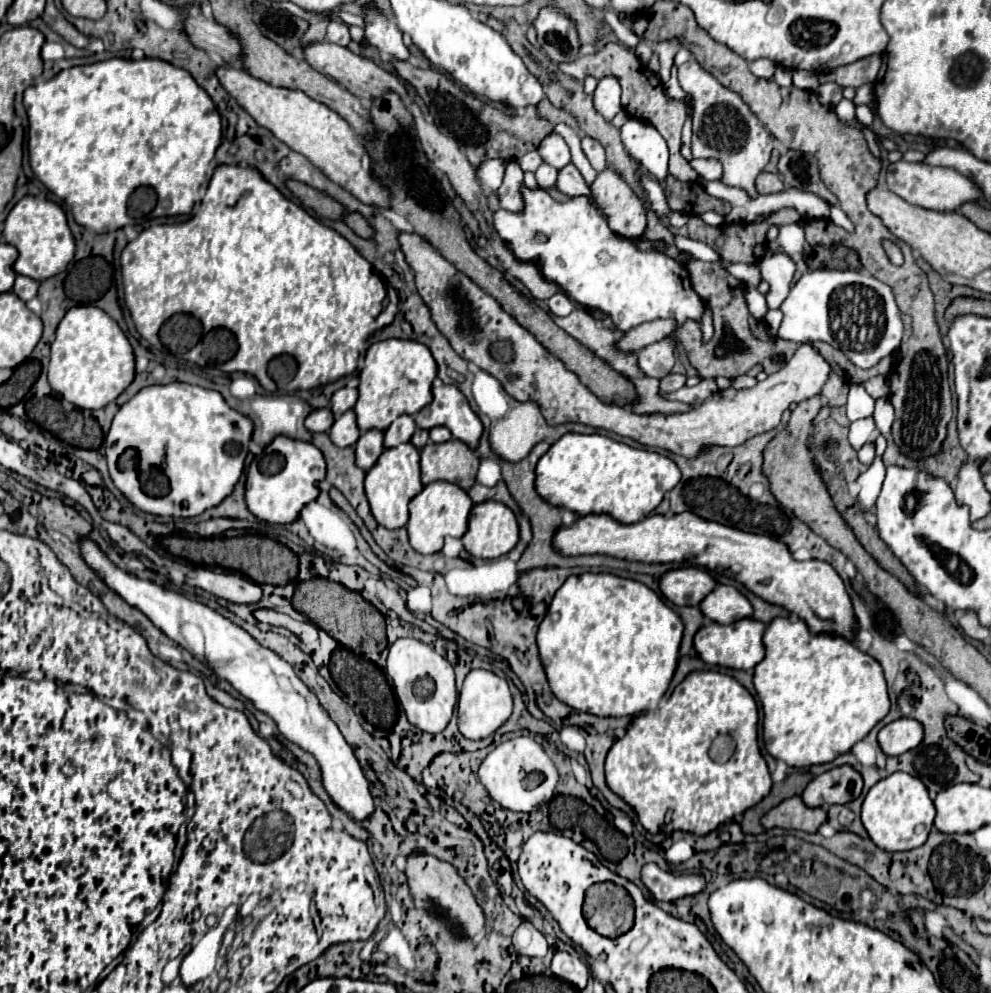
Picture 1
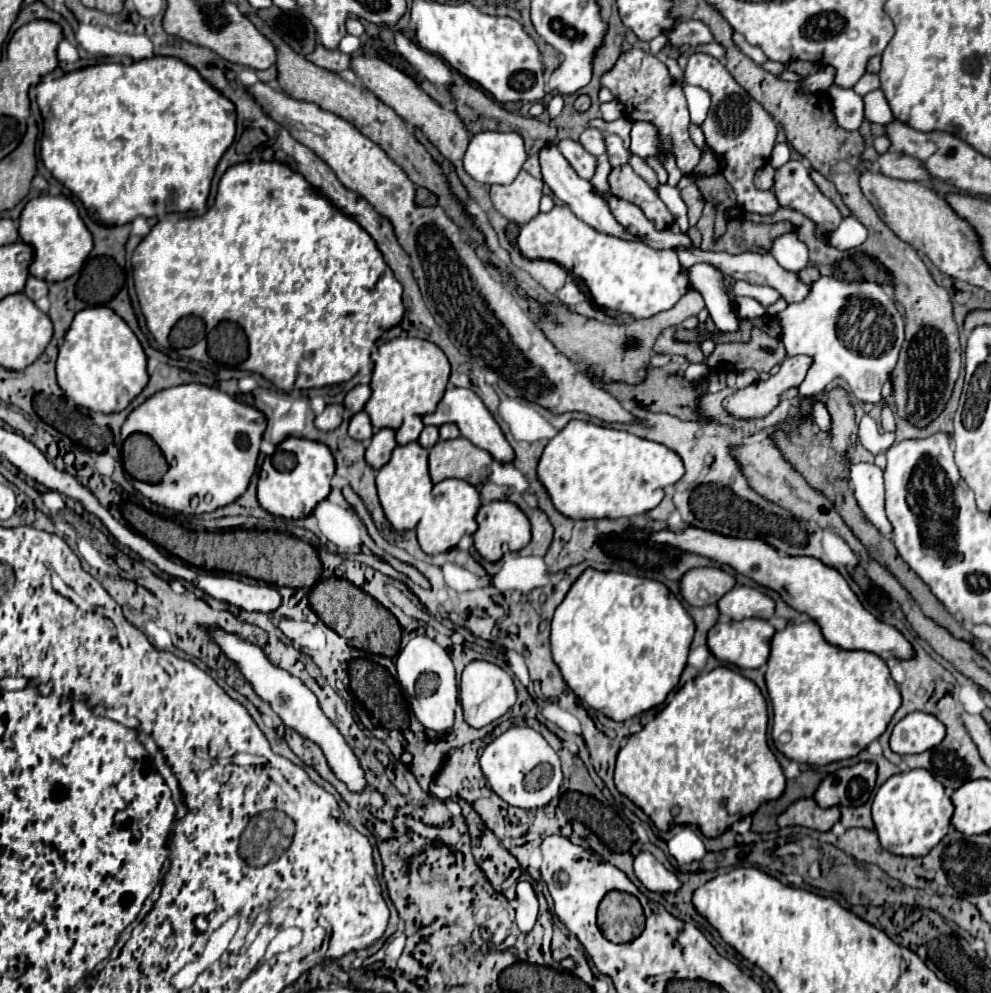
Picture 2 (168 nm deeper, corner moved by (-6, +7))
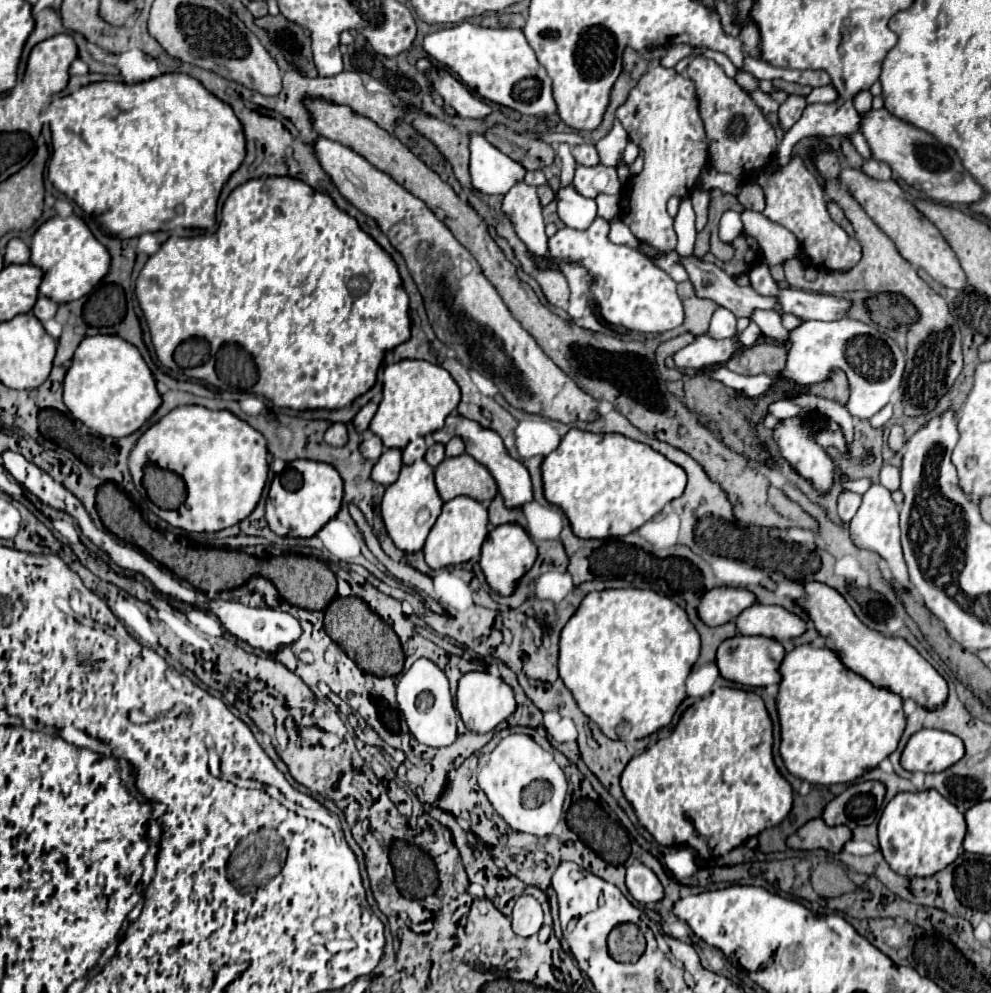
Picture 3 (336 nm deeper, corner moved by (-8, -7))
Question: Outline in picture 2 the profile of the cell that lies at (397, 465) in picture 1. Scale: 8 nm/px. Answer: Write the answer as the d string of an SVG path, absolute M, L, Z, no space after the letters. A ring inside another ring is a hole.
M412 441L402 447L398 445L392 451L390 461L378 471L376 487L378 487L378 497L380 497L384 515L392 523L392 527L396 531L414 529L422 515L420 501L428 497L432 491L432 481L428 475L428 449L424 449L418 441Z

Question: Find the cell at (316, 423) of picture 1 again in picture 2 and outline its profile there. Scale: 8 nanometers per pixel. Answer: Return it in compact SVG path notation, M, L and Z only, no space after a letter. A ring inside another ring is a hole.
M326 405L326 409L320 415L316 415L314 425L322 431L336 429L342 423L342 413L344 413L342 405Z

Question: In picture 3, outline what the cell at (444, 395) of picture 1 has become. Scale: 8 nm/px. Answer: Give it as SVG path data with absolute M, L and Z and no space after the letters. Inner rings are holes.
M454 411L454 413L448 415L446 425L440 431L432 433L432 439L436 443L444 443L446 445L454 435L462 437L464 443L466 443L466 453L472 455L478 463L482 463L492 473L492 477L498 483L498 491L504 497L504 505L508 509L518 509L518 507L522 507L522 503L530 503L532 501L532 483L528 479L528 469L520 461L516 461L516 459L512 459L508 455L508 451L506 451L506 447L504 447L504 443L502 443L498 433L494 433L492 429L484 429L476 421L470 421L470 419L458 415Z

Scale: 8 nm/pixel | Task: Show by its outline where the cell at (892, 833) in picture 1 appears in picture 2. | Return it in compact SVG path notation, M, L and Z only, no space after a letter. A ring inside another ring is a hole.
M912 769L898 775L892 775L876 793L872 803L872 819L876 825L876 833L880 843L886 851L894 855L908 855L908 857L922 857L926 855L948 831L952 817L952 801L944 793L944 787L926 771L926 769Z

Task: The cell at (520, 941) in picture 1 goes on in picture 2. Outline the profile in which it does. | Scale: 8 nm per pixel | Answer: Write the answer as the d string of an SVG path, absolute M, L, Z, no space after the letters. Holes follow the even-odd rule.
M520 881L516 887L516 925L522 933L530 933L538 919L538 899L530 883Z

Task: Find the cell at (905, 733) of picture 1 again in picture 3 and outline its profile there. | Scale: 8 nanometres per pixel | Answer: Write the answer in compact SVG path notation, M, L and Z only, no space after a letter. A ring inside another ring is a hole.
M922 729L910 737L900 763L912 773L938 773L958 763L964 753L964 743L956 735L938 729Z

